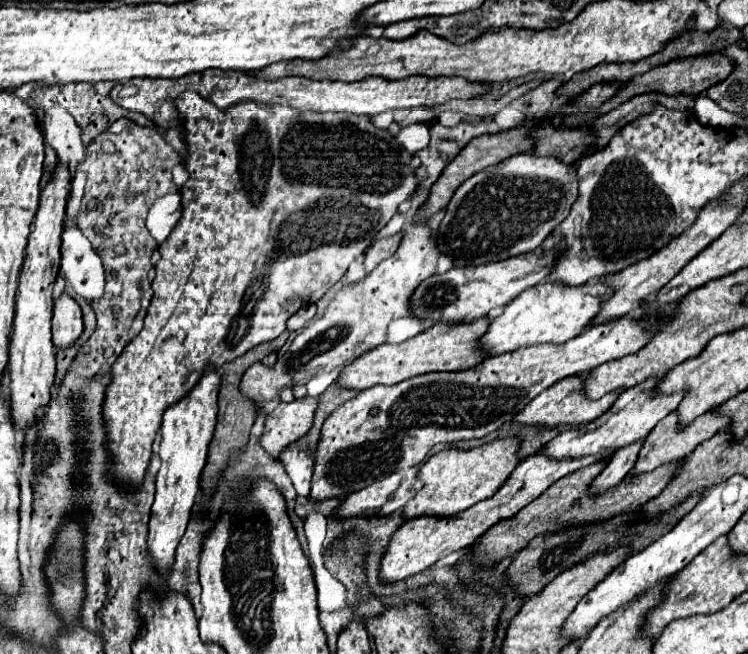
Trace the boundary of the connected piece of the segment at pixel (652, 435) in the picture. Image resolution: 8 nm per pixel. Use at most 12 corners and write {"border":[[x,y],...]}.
{"border":[[716,409],[678,425],[664,417],[646,437],[630,475],[688,457],[730,425]]}

